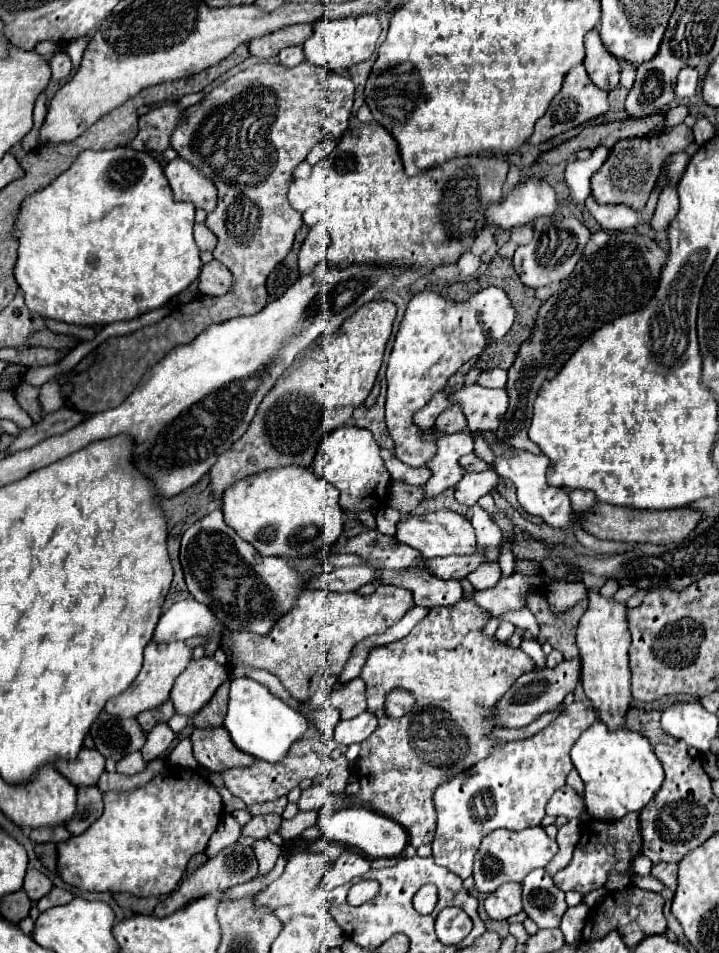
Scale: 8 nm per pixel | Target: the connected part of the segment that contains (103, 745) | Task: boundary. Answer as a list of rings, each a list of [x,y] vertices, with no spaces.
[[[100,712],[90,728],[90,736],[96,750],[112,760],[140,750],[146,742],[146,732],[140,728],[136,718],[118,718],[108,712]]]

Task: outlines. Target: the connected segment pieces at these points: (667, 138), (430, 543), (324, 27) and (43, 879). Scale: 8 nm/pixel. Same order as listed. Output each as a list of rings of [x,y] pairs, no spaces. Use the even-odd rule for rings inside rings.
[[[682,122],[678,126],[668,128],[666,132],[660,134],[652,134],[652,136],[636,136],[636,138],[624,138],[618,140],[612,148],[610,154],[606,158],[606,162],[602,164],[602,168],[598,172],[594,172],[592,176],[592,198],[596,204],[626,204],[634,210],[642,210],[646,204],[646,198],[650,196],[656,178],[660,174],[660,168],[664,164],[664,160],[674,154],[674,152],[682,152],[690,142],[694,142],[692,130]],[[618,186],[642,186],[640,190],[620,190]]]
[[[440,510],[422,516],[402,516],[396,524],[396,538],[402,540],[402,544],[410,544],[412,548],[420,550],[422,556],[426,558],[450,556],[450,554],[464,556],[474,552],[474,544],[476,544],[476,536],[470,520],[452,510]]]
[[[376,14],[338,18],[338,20],[330,20],[324,16],[322,20],[316,20],[312,26],[314,26],[314,34],[304,42],[306,62],[314,66],[324,66],[330,70],[344,70],[368,60],[376,48],[376,40],[382,30]]]
[[[30,868],[26,872],[26,878],[24,878],[24,890],[28,894],[30,900],[40,900],[46,892],[50,892],[52,888],[52,882],[48,880],[48,876],[44,876],[42,872]]]

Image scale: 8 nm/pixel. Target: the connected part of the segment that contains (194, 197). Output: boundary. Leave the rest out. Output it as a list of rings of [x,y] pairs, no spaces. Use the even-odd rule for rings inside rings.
[[[176,158],[164,168],[168,184],[174,192],[174,200],[192,202],[196,208],[212,212],[216,208],[216,186],[188,160]]]

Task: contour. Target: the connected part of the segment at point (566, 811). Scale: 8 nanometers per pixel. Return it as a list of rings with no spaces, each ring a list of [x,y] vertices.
[[[568,784],[562,786],[560,790],[556,790],[554,796],[550,798],[548,806],[546,806],[546,814],[550,814],[550,816],[562,814],[562,816],[566,816],[568,820],[580,818],[584,812],[586,812],[584,798],[582,798],[574,788],[570,788]]]

